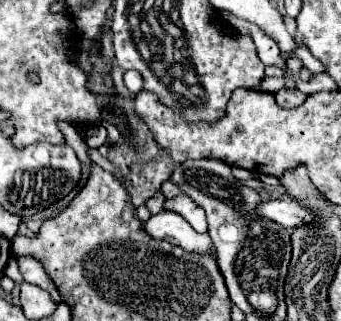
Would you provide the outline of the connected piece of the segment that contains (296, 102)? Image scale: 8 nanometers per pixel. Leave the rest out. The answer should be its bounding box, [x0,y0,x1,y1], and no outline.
[275,89,307,109]

